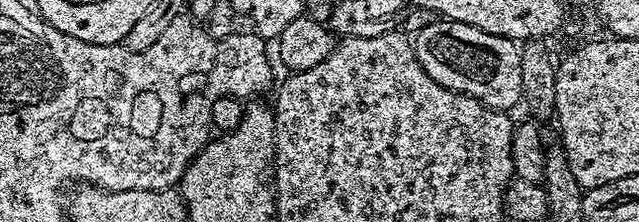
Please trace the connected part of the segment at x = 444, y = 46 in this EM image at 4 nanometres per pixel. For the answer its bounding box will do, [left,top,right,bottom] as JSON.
[412,20,522,111]

